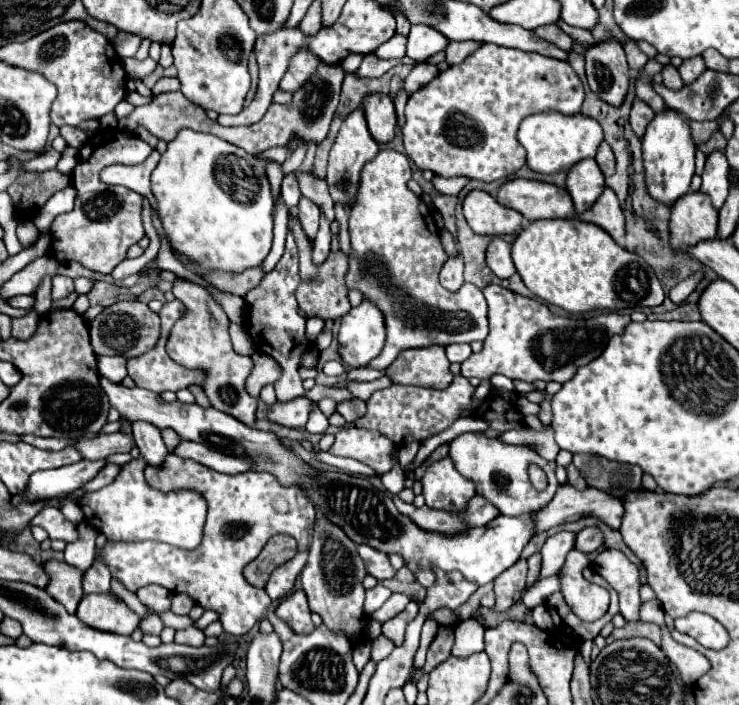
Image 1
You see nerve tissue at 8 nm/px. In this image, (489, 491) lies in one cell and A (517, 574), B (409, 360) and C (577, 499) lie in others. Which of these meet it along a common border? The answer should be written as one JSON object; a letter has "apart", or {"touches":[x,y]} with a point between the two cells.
{"A":"apart","B":"apart","C":{"touches":[549,501]}}

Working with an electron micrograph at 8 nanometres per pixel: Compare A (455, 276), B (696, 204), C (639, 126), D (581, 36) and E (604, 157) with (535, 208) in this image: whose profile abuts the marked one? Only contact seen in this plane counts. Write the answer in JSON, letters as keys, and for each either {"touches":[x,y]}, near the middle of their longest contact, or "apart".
{"A":"apart","B":"apart","C":"apart","D":"apart","E":"apart"}

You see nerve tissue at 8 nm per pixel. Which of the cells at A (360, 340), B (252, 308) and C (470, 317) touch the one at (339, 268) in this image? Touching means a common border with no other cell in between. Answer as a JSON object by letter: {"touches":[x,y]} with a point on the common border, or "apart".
{"A":{"touches":[346,312]},"B":{"touches":[298,267]},"C":{"touches":[346,272]}}

